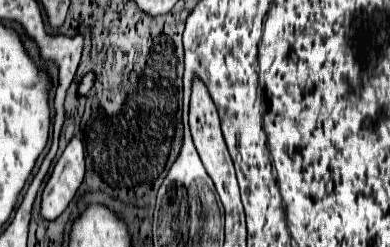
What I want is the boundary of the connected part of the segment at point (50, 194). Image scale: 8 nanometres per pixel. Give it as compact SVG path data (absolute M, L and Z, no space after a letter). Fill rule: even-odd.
M74 137L64 149L62 157L52 169L52 175L42 193L42 215L46 219L56 219L64 213L68 203L74 199L78 187L84 181L86 163L84 163L84 145Z

